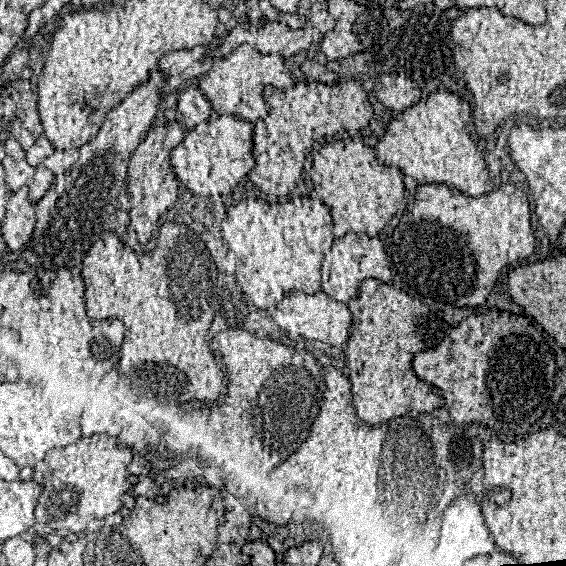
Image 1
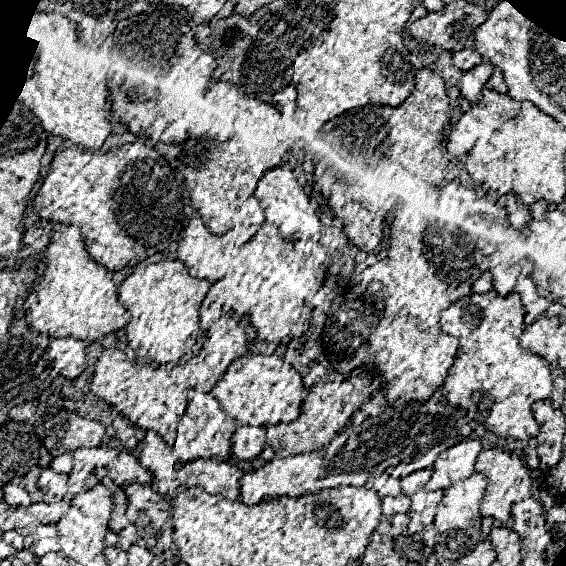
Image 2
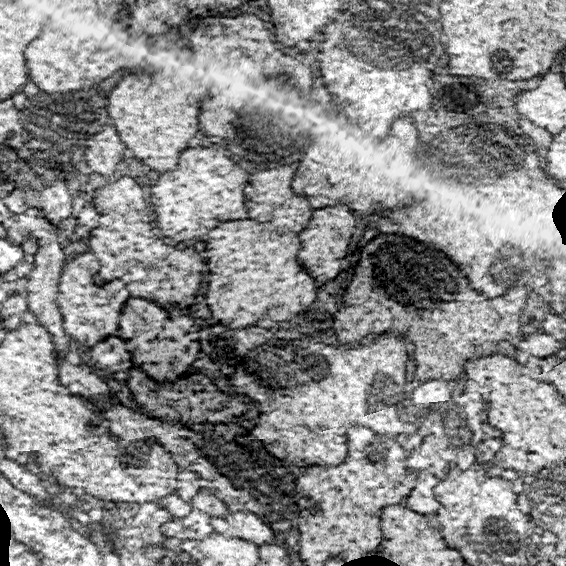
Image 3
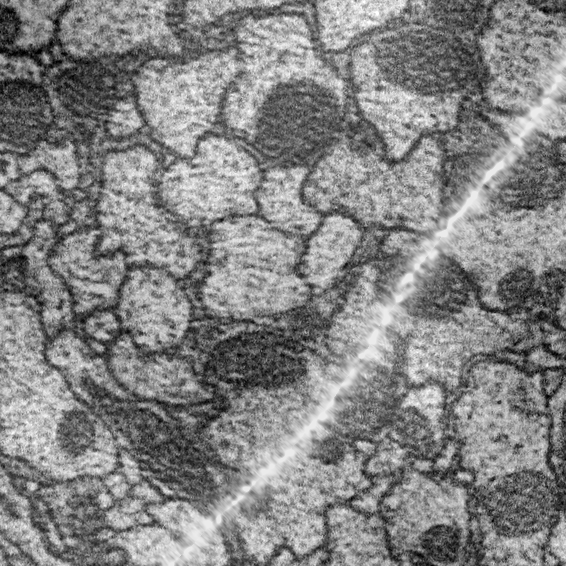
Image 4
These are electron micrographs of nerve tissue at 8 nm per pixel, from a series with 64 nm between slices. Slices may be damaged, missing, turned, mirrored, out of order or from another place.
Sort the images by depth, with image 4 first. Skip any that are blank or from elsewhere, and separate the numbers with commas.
4, 2, 1, 3

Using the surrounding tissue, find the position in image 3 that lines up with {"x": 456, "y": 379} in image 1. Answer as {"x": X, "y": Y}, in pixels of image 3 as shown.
{"x": 380, "y": 98}

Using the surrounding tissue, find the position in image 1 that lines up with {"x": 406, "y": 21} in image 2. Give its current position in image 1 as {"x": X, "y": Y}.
{"x": 332, "y": 543}

